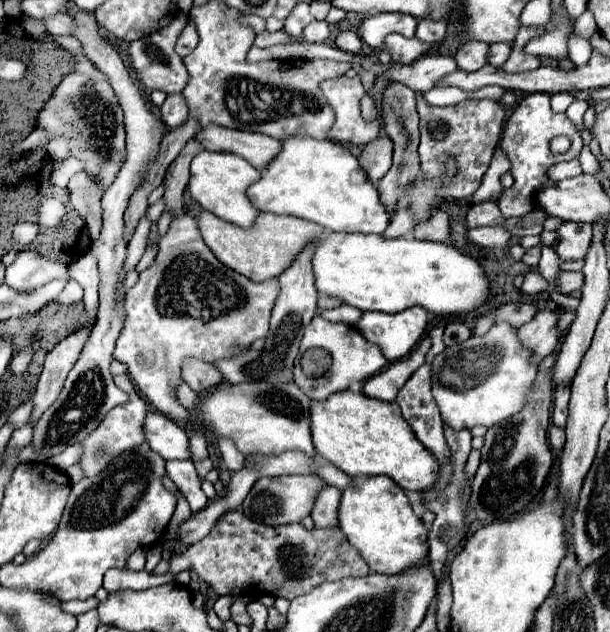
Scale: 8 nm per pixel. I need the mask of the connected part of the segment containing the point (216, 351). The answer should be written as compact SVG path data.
M182 213L170 223L170 229L158 243L158 255L154 263L144 269L138 277L138 283L126 291L128 321L118 337L114 351L114 359L128 365L128 373L136 381L144 397L148 397L148 401L170 419L188 419L188 411L176 399L176 387L184 381L180 375L182 361L188 357L196 357L202 361L232 359L238 353L250 349L254 339L264 339L268 335L270 311L280 293L278 279L252 283L244 275L222 265L210 251L210 247L202 241L204 239L194 215Z

